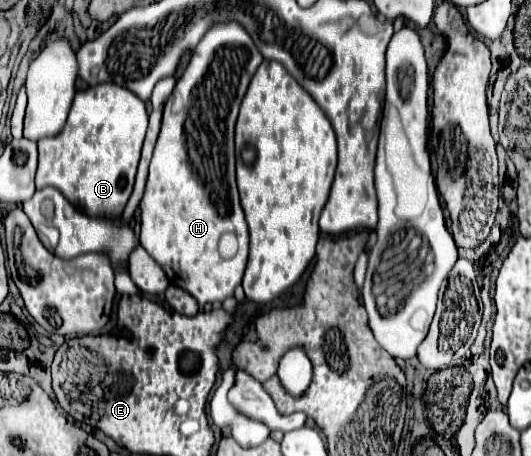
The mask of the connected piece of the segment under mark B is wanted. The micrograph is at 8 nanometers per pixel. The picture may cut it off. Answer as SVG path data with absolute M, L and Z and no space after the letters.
M101 83L77 91L63 131L39 141L37 189L47 185L59 189L73 207L89 217L119 217L133 191L145 131L145 103L129 89L115 83Z

